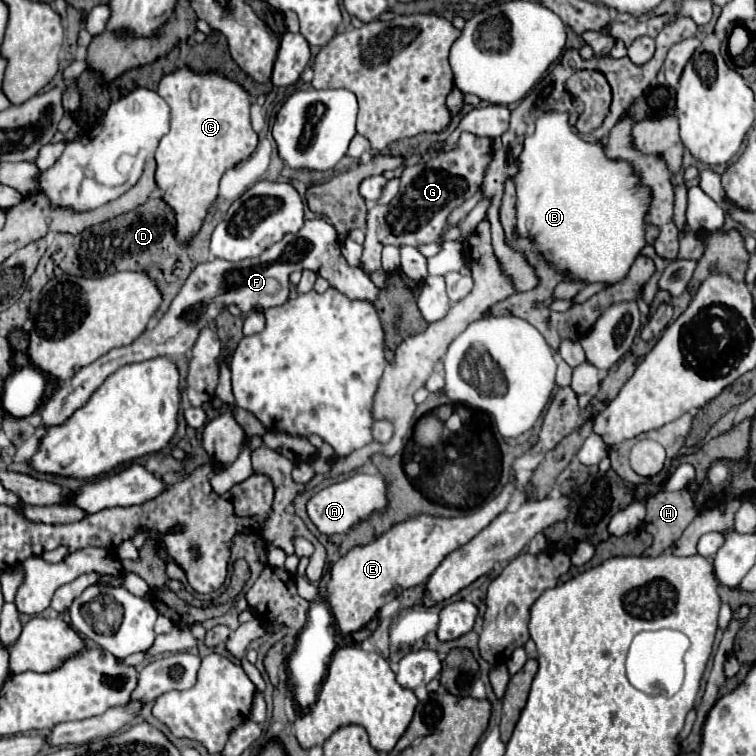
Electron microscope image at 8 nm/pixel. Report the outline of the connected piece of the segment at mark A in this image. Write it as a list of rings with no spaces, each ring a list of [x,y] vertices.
[[[355,473],[339,483],[333,483],[317,491],[307,501],[307,515],[321,533],[335,535],[335,533],[347,533],[347,529],[351,529],[355,521],[361,521],[363,517],[367,517],[367,513],[373,513],[375,509],[383,509],[383,505],[387,505],[387,485],[383,477]]]

